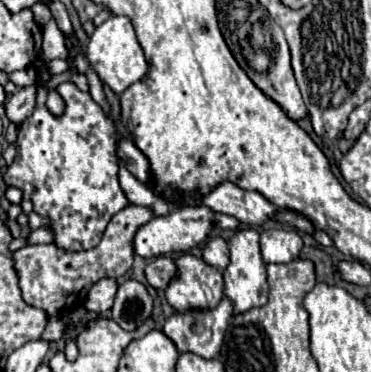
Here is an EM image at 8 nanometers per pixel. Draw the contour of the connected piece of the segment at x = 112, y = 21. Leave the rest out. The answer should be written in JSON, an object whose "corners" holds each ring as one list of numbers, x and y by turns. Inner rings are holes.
{"corners":[[110,16,102,26,98,26,90,36,90,42,86,46,86,56,92,68,96,70,96,74,100,76,100,80,108,84,116,94,122,94,132,82,138,82,140,78,144,78,148,70,148,64,136,40,132,22,126,16]]}

